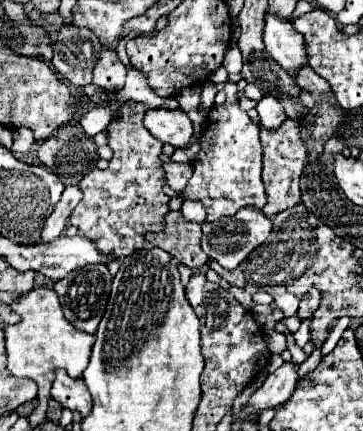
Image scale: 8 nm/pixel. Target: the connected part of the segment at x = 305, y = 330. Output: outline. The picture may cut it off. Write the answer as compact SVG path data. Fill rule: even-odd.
M312 317L304 319L302 325L300 325L300 329L294 333L294 339L296 339L296 345L298 345L298 347L304 347L306 341L310 339L310 323L312 323Z

